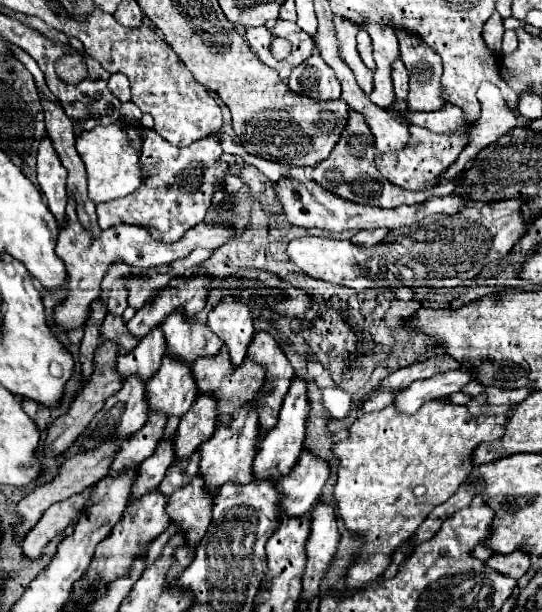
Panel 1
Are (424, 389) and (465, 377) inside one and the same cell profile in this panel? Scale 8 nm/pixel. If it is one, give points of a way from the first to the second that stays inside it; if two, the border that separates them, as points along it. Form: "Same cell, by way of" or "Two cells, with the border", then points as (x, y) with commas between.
Same cell, by way of (440, 382)

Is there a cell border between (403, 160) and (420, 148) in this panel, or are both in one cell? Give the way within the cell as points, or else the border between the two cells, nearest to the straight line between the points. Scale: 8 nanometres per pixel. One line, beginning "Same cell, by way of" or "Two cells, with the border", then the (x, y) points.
Same cell, by way of (410, 164)

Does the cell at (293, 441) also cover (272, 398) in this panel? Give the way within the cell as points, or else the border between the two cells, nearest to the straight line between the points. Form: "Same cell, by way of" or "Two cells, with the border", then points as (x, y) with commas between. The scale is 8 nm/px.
Two cells, with the border (259, 444), (263, 441), (265, 434), (277, 424), (284, 397), (287, 395), (292, 379), (295, 376)

